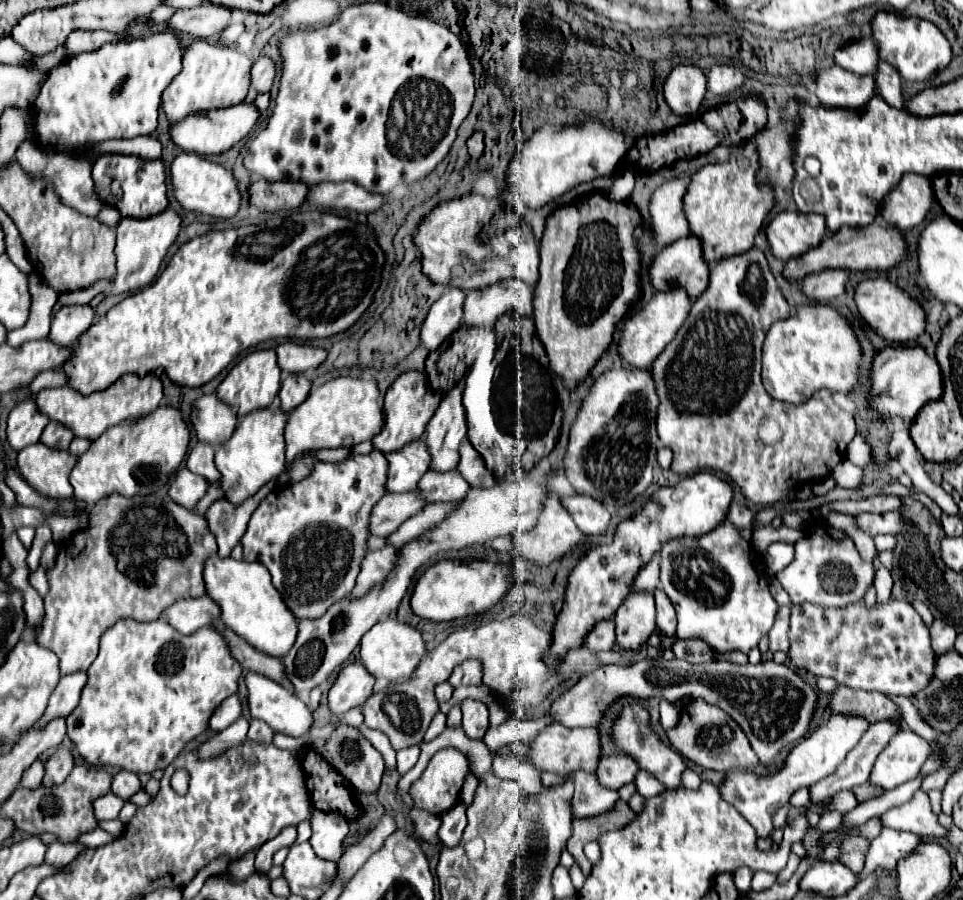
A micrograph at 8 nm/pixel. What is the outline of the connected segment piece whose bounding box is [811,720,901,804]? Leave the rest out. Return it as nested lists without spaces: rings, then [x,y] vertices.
[[[883,720],[883,722],[871,724],[869,730],[865,732],[865,736],[861,738],[861,742],[847,754],[845,762],[831,776],[827,776],[825,780],[811,786],[813,804],[821,802],[825,798],[831,798],[841,790],[851,790],[853,786],[867,782],[877,756],[881,754],[881,750],[885,750],[885,746],[891,742],[893,734],[897,734],[899,730],[901,730],[901,726],[893,720]]]

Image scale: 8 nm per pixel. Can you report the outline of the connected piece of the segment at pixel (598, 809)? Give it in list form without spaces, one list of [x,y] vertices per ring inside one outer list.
[[[577,770],[575,772],[575,794],[573,794],[573,810],[577,818],[601,816],[613,810],[617,804],[619,794],[615,790],[605,790],[597,782],[595,774]]]

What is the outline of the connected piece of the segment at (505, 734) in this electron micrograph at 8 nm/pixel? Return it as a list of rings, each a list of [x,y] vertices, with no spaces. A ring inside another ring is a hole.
[[[550,715],[539,718],[539,720],[529,721],[507,718],[501,726],[489,728],[487,734],[483,736],[483,742],[489,746],[489,750],[497,750],[499,746],[511,744],[511,742],[525,742],[529,738],[535,738],[545,726],[555,724],[553,721]]]

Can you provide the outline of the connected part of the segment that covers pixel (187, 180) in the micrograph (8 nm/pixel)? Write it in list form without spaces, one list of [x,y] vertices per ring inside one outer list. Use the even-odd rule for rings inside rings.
[[[181,152],[173,164],[171,164],[171,184],[173,194],[181,202],[185,210],[209,214],[215,218],[231,218],[239,212],[241,206],[241,192],[237,186],[237,178],[231,170],[225,170],[223,166],[209,162],[205,158],[199,158],[197,154]]]

